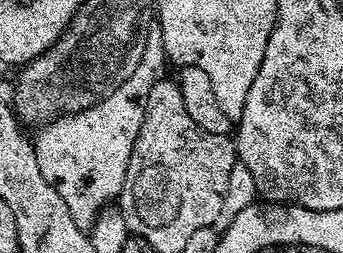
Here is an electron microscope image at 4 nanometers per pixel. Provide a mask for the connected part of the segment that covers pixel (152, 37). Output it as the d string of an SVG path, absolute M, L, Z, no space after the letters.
M153 22L148 26L146 45L143 48L142 59L138 62L133 75L122 84L122 88L110 90L109 94L96 98L95 103L81 106L76 114L63 115L45 125L36 136L34 145L38 156L38 166L55 191L61 196L74 218L74 222L82 229L88 230L95 225L101 212L115 201L124 188L126 168L129 167L130 153L138 132L141 131L142 120L145 118L146 102L149 100L150 89L161 81L167 74L168 61L165 56L165 44L159 23Z

